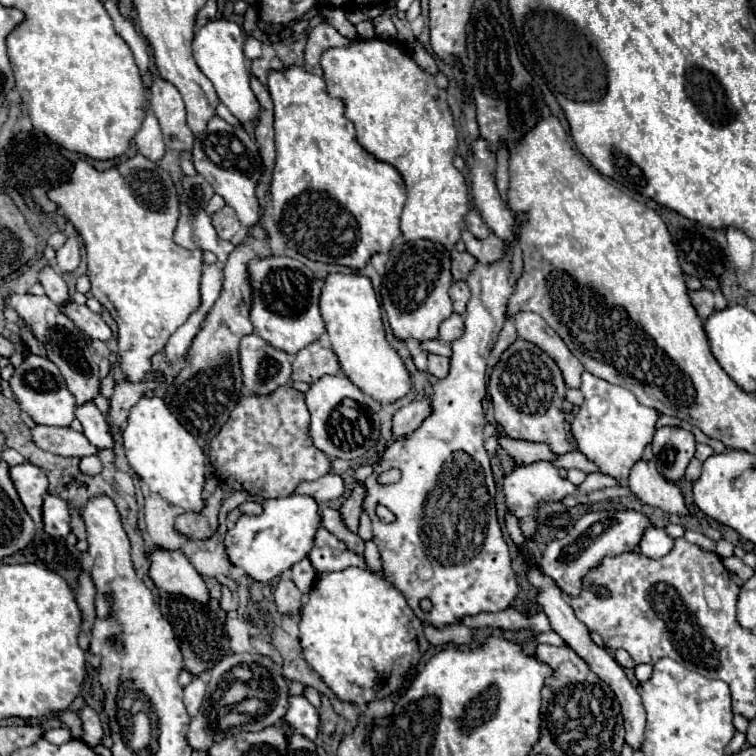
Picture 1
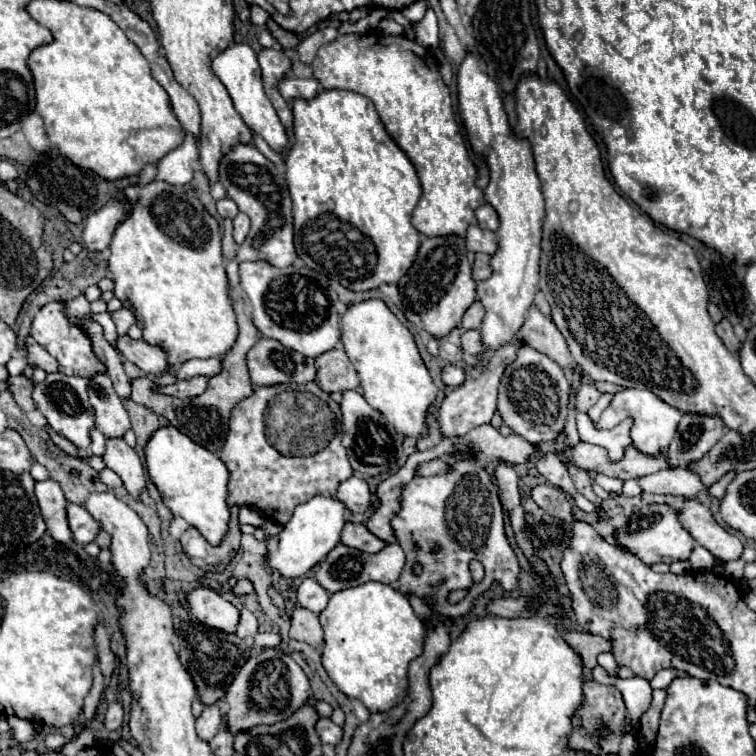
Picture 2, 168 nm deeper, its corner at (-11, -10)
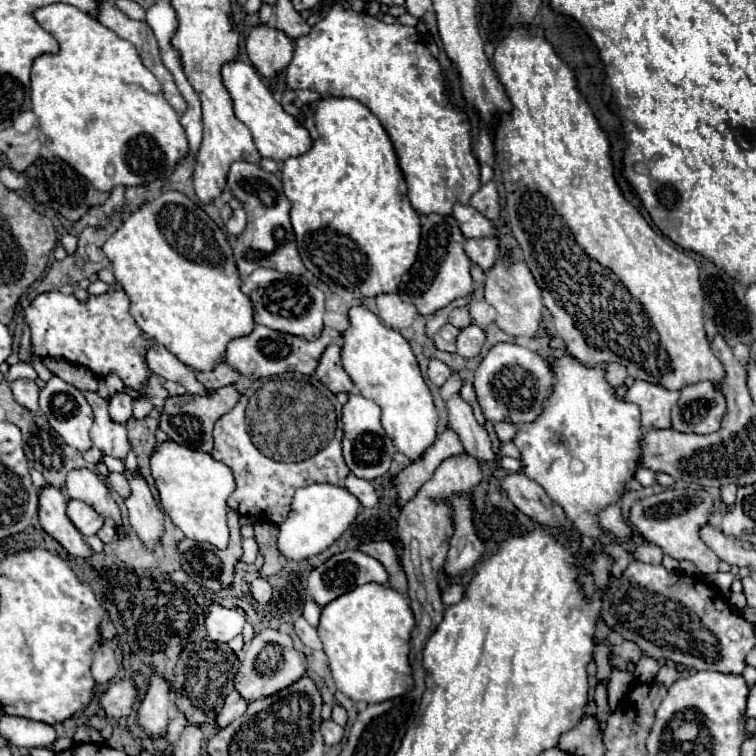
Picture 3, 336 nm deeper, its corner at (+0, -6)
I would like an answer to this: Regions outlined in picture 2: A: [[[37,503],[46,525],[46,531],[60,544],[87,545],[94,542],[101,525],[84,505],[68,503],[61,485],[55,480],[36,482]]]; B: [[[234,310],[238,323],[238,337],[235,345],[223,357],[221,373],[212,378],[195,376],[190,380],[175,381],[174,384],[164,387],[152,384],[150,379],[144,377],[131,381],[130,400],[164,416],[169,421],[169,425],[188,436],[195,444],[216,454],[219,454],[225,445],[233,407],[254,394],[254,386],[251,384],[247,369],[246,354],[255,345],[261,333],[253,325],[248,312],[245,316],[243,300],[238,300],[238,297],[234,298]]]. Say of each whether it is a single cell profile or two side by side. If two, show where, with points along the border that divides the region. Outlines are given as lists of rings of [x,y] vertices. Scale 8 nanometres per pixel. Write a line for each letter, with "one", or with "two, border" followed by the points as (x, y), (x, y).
A: two, border (68, 503), (65, 510), (74, 542)
B: two, border (210, 378), (205, 390), (190, 398), (161, 393), (152, 386), (153, 384)

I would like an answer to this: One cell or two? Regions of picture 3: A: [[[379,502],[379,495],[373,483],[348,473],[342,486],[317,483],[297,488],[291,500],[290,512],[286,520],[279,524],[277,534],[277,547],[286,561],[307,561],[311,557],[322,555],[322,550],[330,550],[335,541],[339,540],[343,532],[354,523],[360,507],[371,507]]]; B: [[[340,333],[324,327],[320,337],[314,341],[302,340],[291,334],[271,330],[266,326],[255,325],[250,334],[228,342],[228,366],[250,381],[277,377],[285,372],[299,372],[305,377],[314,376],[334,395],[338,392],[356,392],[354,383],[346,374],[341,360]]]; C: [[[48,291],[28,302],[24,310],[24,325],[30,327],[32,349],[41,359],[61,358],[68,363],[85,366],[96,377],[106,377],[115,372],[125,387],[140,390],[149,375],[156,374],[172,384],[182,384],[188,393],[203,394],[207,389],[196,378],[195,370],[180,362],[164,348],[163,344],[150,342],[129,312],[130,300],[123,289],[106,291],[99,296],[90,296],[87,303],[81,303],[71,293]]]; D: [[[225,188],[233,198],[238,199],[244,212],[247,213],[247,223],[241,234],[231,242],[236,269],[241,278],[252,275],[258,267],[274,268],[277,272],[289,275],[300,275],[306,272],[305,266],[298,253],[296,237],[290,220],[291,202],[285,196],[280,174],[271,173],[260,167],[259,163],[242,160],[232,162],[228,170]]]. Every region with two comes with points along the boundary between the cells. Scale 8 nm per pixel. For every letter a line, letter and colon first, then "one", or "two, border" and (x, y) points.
A: two, border (341, 486), (349, 491), (361, 506)
B: two, border (337, 339), (333, 340), (319, 355), (314, 368), (314, 375)
C: two, border (149, 343), (145, 347), (144, 362), (150, 373)
D: one

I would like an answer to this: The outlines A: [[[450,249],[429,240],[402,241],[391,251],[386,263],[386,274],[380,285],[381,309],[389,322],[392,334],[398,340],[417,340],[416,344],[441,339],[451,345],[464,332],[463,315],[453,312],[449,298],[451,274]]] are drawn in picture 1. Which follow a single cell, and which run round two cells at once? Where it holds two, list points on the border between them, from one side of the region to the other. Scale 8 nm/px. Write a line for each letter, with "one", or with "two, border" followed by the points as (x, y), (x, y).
A: two, border (453, 313), (439, 324), (439, 338)

